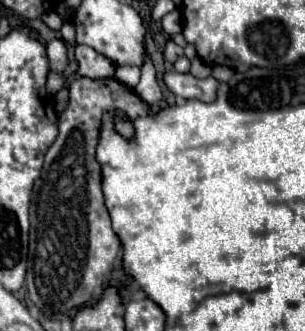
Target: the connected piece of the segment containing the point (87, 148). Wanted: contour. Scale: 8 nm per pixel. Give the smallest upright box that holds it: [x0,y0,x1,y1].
[27,77,149,313]

